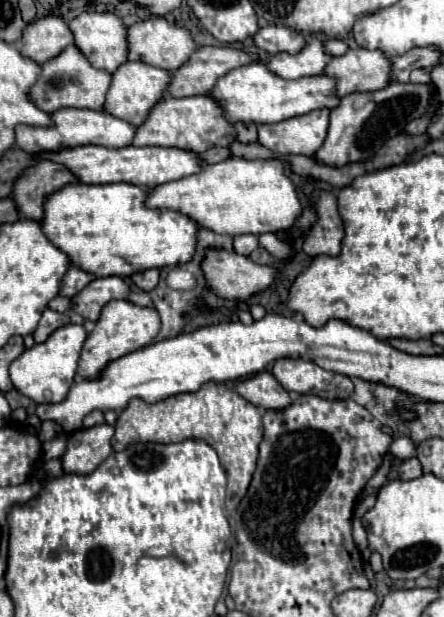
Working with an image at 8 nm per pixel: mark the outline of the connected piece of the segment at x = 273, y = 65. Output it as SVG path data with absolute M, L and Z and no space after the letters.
M311 38L301 52L297 54L275 54L267 60L267 66L271 72L279 74L281 78L303 78L303 76L313 76L321 74L331 62L331 54L325 52L325 44L319 38Z

